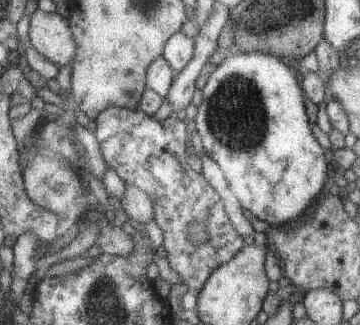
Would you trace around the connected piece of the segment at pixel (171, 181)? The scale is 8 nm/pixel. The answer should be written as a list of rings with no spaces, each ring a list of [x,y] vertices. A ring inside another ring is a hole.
[[[112,106],[107,110],[104,110],[97,117],[97,128],[95,137],[98,139],[98,143],[100,145],[100,151],[106,161],[106,165],[116,171],[117,175],[124,181],[126,186],[136,186],[141,190],[144,190],[144,193],[148,195],[150,201],[153,205],[153,220],[156,225],[160,228],[162,232],[163,242],[161,243],[164,251],[167,251],[167,262],[169,263],[170,269],[175,271],[180,277],[182,283],[187,285],[187,287],[192,287],[192,289],[196,289],[198,291],[206,281],[206,278],[209,276],[209,273],[212,273],[212,270],[215,270],[219,265],[226,263],[237,251],[240,251],[242,248],[242,237],[238,235],[238,233],[232,228],[228,217],[226,216],[226,212],[224,212],[224,207],[222,206],[222,200],[216,191],[208,184],[208,181],[204,178],[202,173],[194,173],[190,167],[188,167],[188,163],[186,163],[186,157],[184,157],[184,147],[186,147],[186,127],[184,124],[187,121],[178,120],[174,113],[171,113],[165,119],[159,120],[152,119],[152,116],[145,114],[143,111],[140,111],[138,108],[123,108],[120,106]],[[189,224],[202,224],[205,232],[207,233],[207,238],[199,243],[198,245],[191,244],[189,239],[187,238],[187,226]]]

